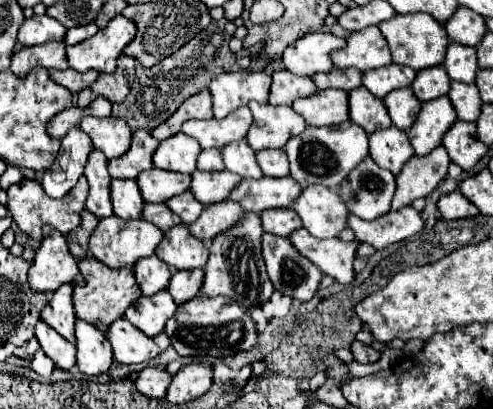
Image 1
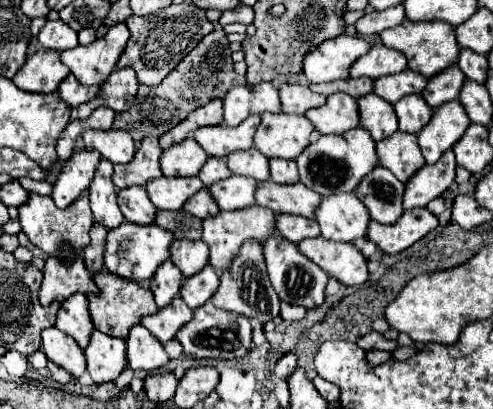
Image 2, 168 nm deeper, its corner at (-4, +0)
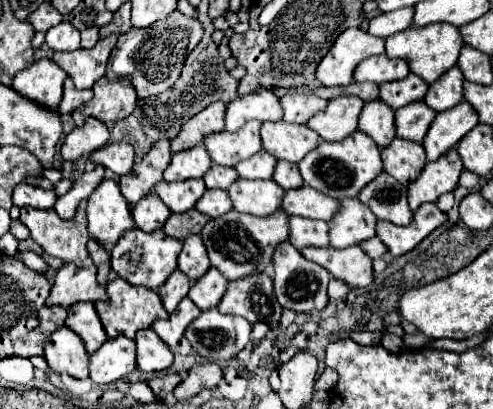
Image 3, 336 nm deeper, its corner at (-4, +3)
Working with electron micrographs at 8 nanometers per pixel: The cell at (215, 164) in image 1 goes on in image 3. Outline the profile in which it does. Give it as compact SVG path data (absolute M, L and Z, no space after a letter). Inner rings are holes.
M212 164L202 180L204 180L206 188L222 188L222 190L226 190L232 182L238 180L238 172L234 168L224 168L224 166Z

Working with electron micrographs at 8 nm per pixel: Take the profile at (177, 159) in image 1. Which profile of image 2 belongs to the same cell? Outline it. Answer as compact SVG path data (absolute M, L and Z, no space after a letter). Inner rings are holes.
M192 137L184 139L180 145L172 145L160 159L164 177L194 177L206 161L208 155Z

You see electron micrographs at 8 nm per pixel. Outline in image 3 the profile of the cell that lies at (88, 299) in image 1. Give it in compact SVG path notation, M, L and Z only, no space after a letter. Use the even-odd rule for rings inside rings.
M116 278L116 280L108 282L106 292L108 292L108 300L96 302L94 306L96 306L96 312L98 312L100 320L102 320L102 326L104 326L106 334L110 338L116 338L120 334L128 336L128 338L134 338L134 334L138 330L148 328L154 320L168 318L168 312L164 310L162 300L154 290L148 290L144 286L132 286L132 284L124 282L122 278Z

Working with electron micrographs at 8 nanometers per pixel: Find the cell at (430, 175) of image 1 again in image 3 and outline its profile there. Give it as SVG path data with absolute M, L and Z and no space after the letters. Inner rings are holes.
M456 150L440 156L436 162L428 162L420 172L420 178L408 186L408 204L414 212L424 202L436 202L438 196L452 192L458 184L458 176L464 170Z

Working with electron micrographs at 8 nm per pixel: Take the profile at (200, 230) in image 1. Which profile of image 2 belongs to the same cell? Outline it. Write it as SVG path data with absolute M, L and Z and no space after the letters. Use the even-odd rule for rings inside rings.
M254 205L252 209L240 209L240 211L222 211L216 217L204 219L204 233L202 241L210 247L210 265L218 271L226 271L230 263L236 259L240 247L248 239L256 239L258 243L264 243L268 237L276 233L276 213L272 209Z

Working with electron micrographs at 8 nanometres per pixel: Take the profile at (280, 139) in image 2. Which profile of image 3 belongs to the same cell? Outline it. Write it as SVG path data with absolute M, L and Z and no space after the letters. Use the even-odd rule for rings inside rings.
M284 120L262 124L262 146L278 160L300 162L320 144L320 136L306 124L288 124Z

